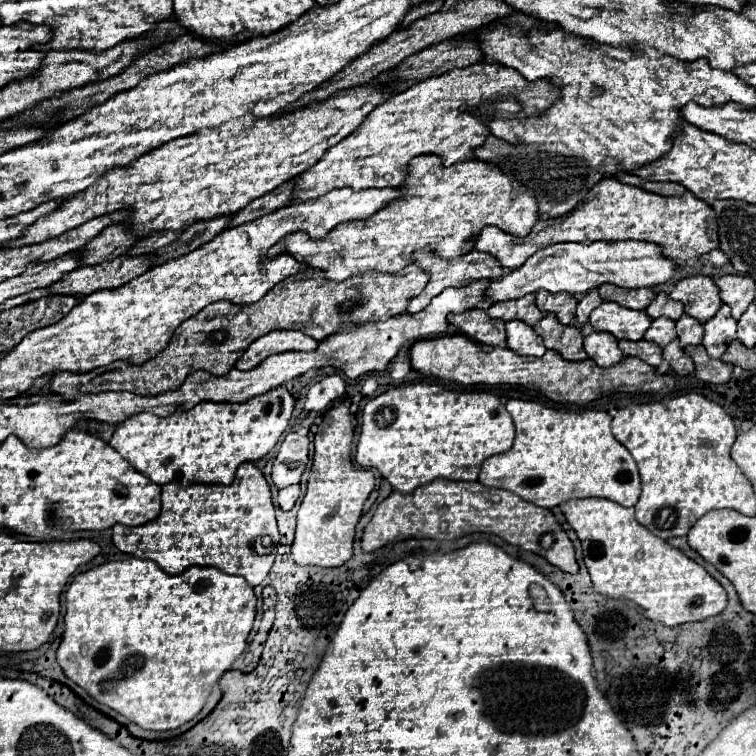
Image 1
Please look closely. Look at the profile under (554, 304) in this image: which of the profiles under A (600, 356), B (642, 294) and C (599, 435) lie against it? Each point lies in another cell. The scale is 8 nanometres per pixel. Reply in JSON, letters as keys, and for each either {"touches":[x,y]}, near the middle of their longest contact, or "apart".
{"A":"apart","B":"apart","C":"apart"}

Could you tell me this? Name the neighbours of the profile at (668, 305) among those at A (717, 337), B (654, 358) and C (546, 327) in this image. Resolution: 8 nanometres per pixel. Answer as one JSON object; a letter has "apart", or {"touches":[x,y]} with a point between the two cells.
{"A":"apart","B":"apart","C":"apart"}

